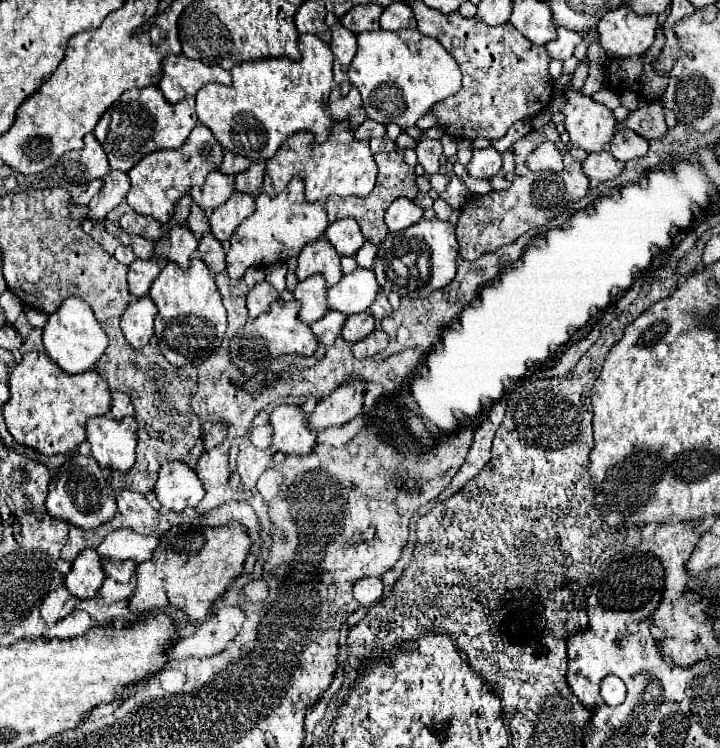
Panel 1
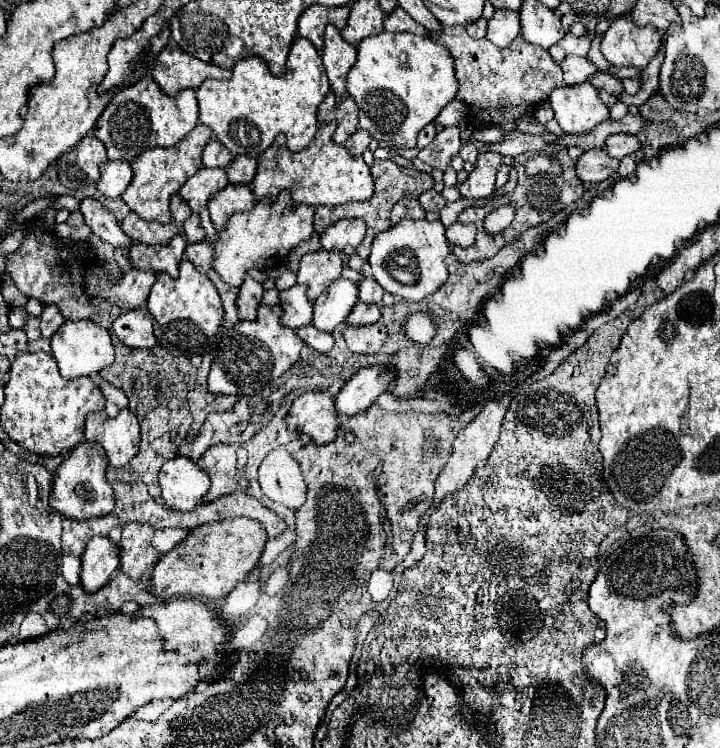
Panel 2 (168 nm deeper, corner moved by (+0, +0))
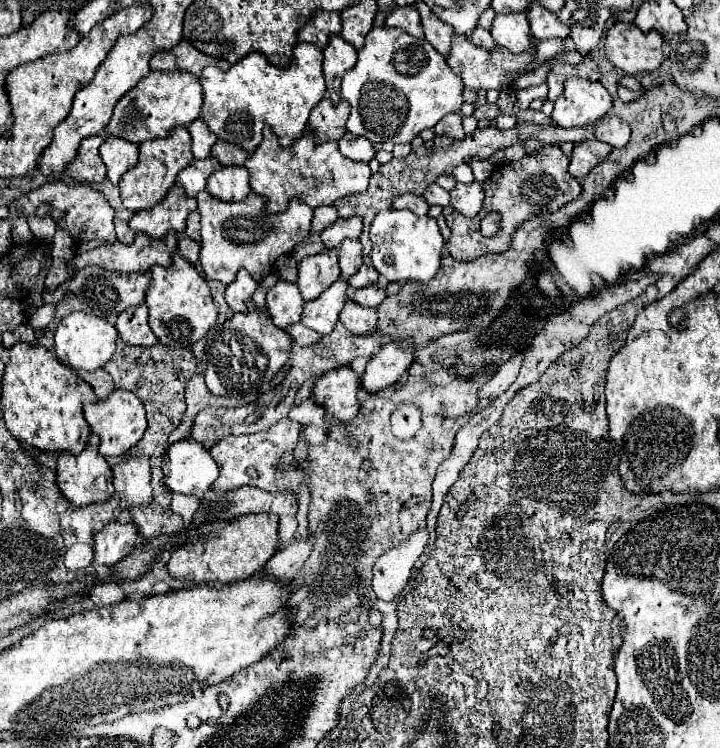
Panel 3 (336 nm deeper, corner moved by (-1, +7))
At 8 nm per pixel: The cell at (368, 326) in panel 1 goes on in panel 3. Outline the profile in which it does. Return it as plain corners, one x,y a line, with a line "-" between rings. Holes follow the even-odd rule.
372,283
372,285
368,285
368,287
350,291
350,297
352,297
352,301
356,301
358,305
378,307
378,305
386,299
386,287
384,287
382,283

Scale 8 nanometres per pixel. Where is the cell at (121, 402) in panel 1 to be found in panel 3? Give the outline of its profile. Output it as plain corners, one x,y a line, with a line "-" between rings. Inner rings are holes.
74,369
78,373
78,377
82,377
96,393
98,399
108,397
108,393
114,389
114,381
112,377
104,371
104,369
96,369
96,371
84,371
84,369

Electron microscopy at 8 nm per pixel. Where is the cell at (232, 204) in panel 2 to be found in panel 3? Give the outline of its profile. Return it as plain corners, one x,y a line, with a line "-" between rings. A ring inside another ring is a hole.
228,165
216,169
208,177
208,191
224,201
242,201
250,193
250,177
246,167

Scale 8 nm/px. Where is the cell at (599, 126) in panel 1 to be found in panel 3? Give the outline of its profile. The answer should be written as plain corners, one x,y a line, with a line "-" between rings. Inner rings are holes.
572,77
554,101
552,123
564,129
586,127
600,121
612,109
612,97
598,81

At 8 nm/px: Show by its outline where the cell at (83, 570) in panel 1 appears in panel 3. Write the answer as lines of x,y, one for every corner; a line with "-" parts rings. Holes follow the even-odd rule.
108,523
94,537
94,561
112,567
140,543
142,537
134,523

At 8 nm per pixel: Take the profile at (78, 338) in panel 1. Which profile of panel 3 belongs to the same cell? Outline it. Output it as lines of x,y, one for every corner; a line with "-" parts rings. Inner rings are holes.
70,313
58,323
54,333
56,357
74,369
94,371
112,359
116,351
116,337
118,337
116,327
108,323
104,317
96,317
90,313

